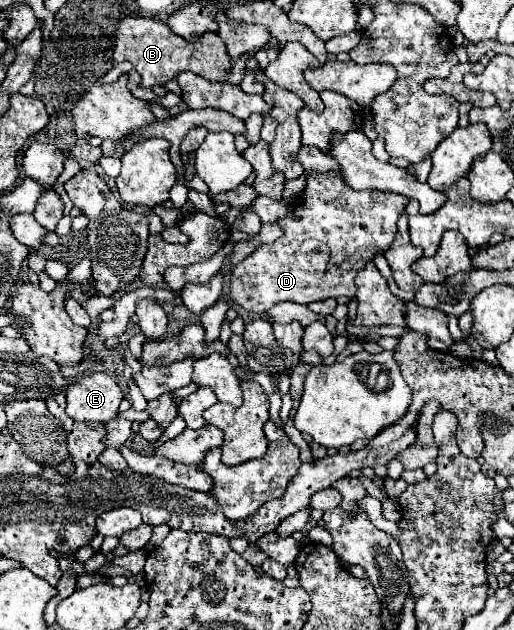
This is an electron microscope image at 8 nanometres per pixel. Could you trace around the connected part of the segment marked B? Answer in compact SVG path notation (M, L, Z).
M124 18L124 20L120 20L118 30L116 30L114 64L120 64L120 62L130 62L136 68L136 72L142 76L144 88L164 86L166 82L174 80L184 70L190 70L206 80L224 82L232 70L232 60L230 60L226 46L218 34L208 32L192 44L192 42L186 42L184 38L176 36L160 20L150 20L150 18Z

